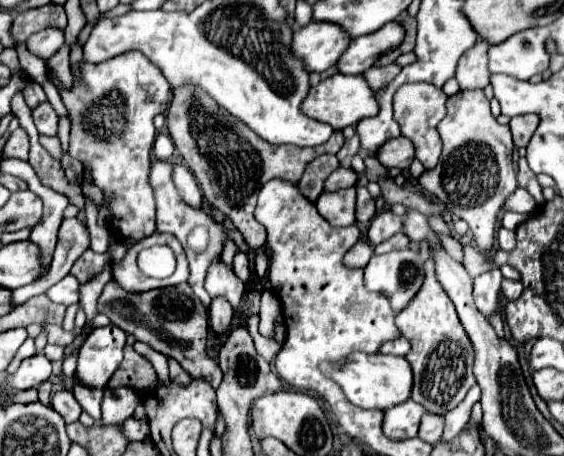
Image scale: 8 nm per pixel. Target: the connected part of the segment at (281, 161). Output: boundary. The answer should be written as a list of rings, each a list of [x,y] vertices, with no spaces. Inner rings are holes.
[[[180,85],[172,89],[166,125],[174,147],[198,179],[208,205],[226,215],[252,249],[260,249],[266,245],[266,229],[254,219],[254,207],[260,187],[274,177],[298,183],[306,163],[322,153],[338,153],[344,145],[344,135],[340,129],[334,131],[324,145],[316,145],[312,149],[296,145],[270,145],[240,119],[224,113],[200,85]],[[212,115],[218,115],[224,127],[212,127]]]

